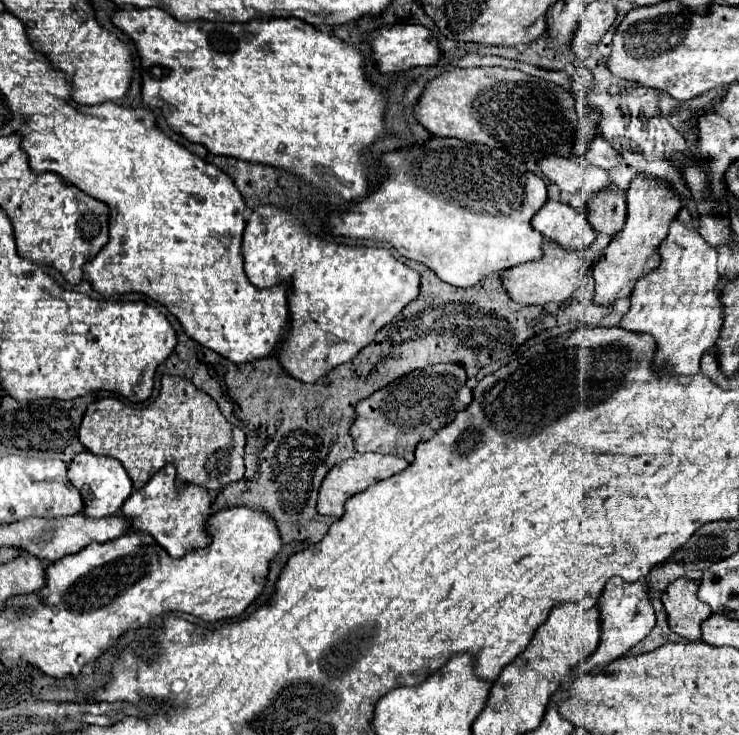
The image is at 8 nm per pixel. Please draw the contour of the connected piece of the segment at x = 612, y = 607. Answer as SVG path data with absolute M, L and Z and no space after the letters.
M611 578L605 584L605 590L597 602L599 614L601 614L601 638L599 638L599 646L595 650L595 654L591 658L585 658L575 670L573 674L567 678L569 682L573 682L573 678L581 672L591 672L595 668L603 668L609 662L613 662L615 658L625 656L633 646L637 646L655 626L655 612L653 606L649 602L647 596L647 586L643 582L625 582L621 578Z

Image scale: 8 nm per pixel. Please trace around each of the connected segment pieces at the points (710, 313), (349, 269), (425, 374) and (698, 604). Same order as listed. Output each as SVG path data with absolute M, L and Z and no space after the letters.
M673 220L667 238L657 248L655 268L647 276L639 278L639 282L635 284L635 290L631 292L631 308L621 318L619 328L637 334L649 334L655 338L657 350L653 358L653 370L657 370L657 366L663 364L663 366L671 366L673 376L697 374L701 356L707 352L707 348L715 346L715 338L719 338L719 330L721 330L723 306L719 302L717 284L719 284L717 250L709 246L695 228L687 228L683 222Z
M257 206L249 218L241 254L245 260L245 274L257 288L271 288L285 284L289 288L289 332L277 348L277 358L283 372L301 382L315 382L331 372L335 366L353 360L361 348L373 342L375 334L389 324L417 294L419 274L391 256L385 248L355 248L319 238L303 226L303 222L289 210L277 206Z
M435 364L413 370L357 404L357 418L349 430L355 440L355 452L393 454L413 462L415 446L431 440L439 428L453 422L455 414L465 410L471 400L471 388L459 364Z
M677 578L661 594L667 612L669 628L687 638L701 640L701 622L711 616L711 608L697 598L697 582L691 578Z

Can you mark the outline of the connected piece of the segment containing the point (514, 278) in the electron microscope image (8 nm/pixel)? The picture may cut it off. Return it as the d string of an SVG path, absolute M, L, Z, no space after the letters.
M551 240L543 242L543 256L537 262L525 262L519 266L513 266L511 270L505 270L501 274L501 286L507 290L507 296L519 304L527 304L527 306L539 306L539 304L549 304L549 302L565 302L569 300L569 296L581 286L583 276L581 270L583 266L587 266L593 258L597 258L599 252L587 250L587 252L573 252L573 250L565 250L561 246L557 246Z

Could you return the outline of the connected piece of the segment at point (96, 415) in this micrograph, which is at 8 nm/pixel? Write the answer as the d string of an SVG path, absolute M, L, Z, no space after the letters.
M163 376L161 394L149 406L129 406L121 402L119 398L103 398L103 400L91 402L85 410L85 416L79 428L79 440L89 452L119 460L125 466L129 478L133 480L135 490L143 488L143 484L147 484L151 476L167 464L173 464L177 468L179 488L183 484L195 484L195 486L207 488L211 494L217 494L227 484L241 480L245 474L243 430L229 424L225 416L219 412L217 404L205 392L191 386L189 380L183 380L179 376Z

